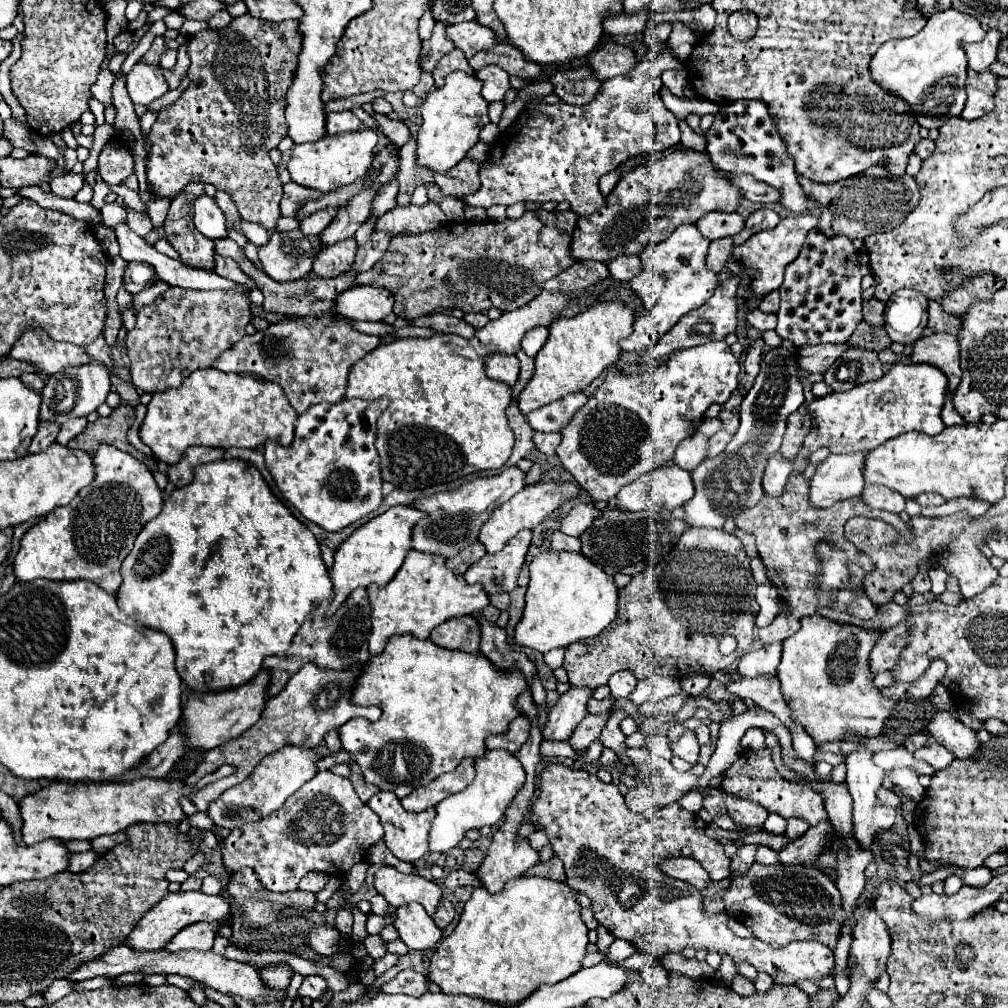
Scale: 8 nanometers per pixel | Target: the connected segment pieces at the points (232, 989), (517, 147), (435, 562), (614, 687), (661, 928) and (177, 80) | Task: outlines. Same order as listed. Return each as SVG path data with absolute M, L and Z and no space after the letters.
M121 944L97 960L85 962L81 968L77 968L73 974L69 974L69 980L87 980L87 978L97 978L97 976L113 976L115 978L115 976L121 976L127 972L145 972L145 976L149 976L149 974L179 974L179 976L203 982L221 994L241 996L243 1000L249 1000L253 1004L263 1004L263 1002L275 1000L273 992L263 984L263 980L259 978L257 970L253 970L253 966L243 964L243 962L235 962L235 960L227 960L211 950L209 952L197 952L197 950L165 952L161 948L157 952L133 952L133 948Z
M671 50L665 52L649 52L643 62L639 62L631 74L617 76L607 80L595 100L585 106L571 106L565 102L559 104L545 104L545 102L531 102L519 118L497 136L491 144L489 158L481 164L481 188L469 196L465 196L463 204L467 206L481 206L489 208L493 204L515 204L515 202L569 202L571 210L579 216L593 214L605 204L605 196L599 190L599 178L619 164L629 160L637 154L659 152L675 146L679 142L679 120L671 110L665 108L663 100L659 98L661 90L661 72L677 68L677 60L673 58Z
M409 552L395 578L385 584L369 584L369 598L373 608L373 628L369 636L369 652L381 654L387 640L399 634L413 634L427 638L429 632L449 618L481 612L489 606L489 594L481 584L469 586L461 574L445 568L445 556L429 556L427 552Z
M621 670L621 672L615 672L611 678L609 678L609 688L611 688L611 696L613 698L625 698L629 696L631 692L635 692L635 686L637 686L637 678L633 676L633 672L629 670Z
M553 762L539 776L539 796L531 810L531 820L537 822L537 828L543 828L549 836L549 842L565 864L567 884L593 900L593 912L601 926L605 926L615 938L631 942L639 952L663 958L671 952L681 952L687 946L707 948L709 952L729 954L735 962L745 960L755 966L759 972L767 972L775 984L799 984L801 980L817 982L821 976L829 974L835 966L833 950L821 942L789 942L781 948L773 948L763 940L739 938L727 928L727 914L707 916L701 902L701 894L683 882L675 882L659 870L659 862L669 856L689 856L701 862L713 880L723 880L725 874L731 874L729 858L723 852L723 846L705 834L705 822L699 814L687 812L679 804L669 804L663 810L651 814L635 814L625 806L625 798L615 784L601 782L595 774L585 770L573 770L559 762Z
M186 42L179 46L179 60L177 60L175 68L173 68L173 70L161 68L161 74L165 76L165 80L167 80L167 84L169 84L169 90L175 90L175 88L181 84L181 80L183 80L185 74L187 74L187 68L189 68L189 56L187 56Z

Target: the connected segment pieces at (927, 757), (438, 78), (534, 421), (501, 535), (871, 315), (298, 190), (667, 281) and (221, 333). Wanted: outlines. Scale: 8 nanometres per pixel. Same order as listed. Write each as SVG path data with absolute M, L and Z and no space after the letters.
M929 736L927 744L915 752L915 758L929 762L935 770L943 770L943 768L947 768L951 764L951 760L955 756L953 756L953 752L949 752L945 746L941 746L937 740L933 740Z
M453 48L449 54L445 54L445 56L437 62L437 66L435 66L435 70L433 70L435 84L441 86L443 80L445 80L445 76L447 76L449 72L455 72L455 70L469 72L469 62L467 62L465 54L463 54L459 48Z
M583 392L569 394L557 402L545 404L545 406L529 412L525 416L525 420L537 432L559 432L585 402L587 402L587 396Z
M541 480L537 484L525 486L521 492L517 492L511 500L507 500L493 516L483 524L479 532L479 542L485 544L487 552L499 552L521 528L535 528L539 522L543 522L553 510L563 506L567 500L575 498L579 494L579 488L573 482L555 482L555 480Z
M871 298L867 302L863 302L863 320L875 328L883 326L883 316L881 312L885 310L885 304L877 298Z
M287 182L283 184L283 198L281 198L281 216L295 216L295 212L309 200L315 200L315 198L321 198L323 192L319 190L311 190L311 188L305 188L305 186L299 186L295 182Z
M689 224L689 226L677 228L665 242L653 246L653 250L641 252L645 270L639 276L635 276L629 284L643 298L647 315L636 318L633 324L634 330L633 336L631 336L633 350L631 351L653 348L659 341L659 336L663 332L667 332L669 328L673 328L681 316L699 308L713 296L713 292L719 284L719 276L717 276L717 272L707 268L709 244L711 242L705 240L701 236L701 232L697 232L697 226Z
M235 282L229 292L191 290L169 286L163 296L137 312L137 324L127 334L127 356L131 360L131 382L145 392L179 388L181 380L195 370L213 368L217 356L233 348L251 322L249 284Z

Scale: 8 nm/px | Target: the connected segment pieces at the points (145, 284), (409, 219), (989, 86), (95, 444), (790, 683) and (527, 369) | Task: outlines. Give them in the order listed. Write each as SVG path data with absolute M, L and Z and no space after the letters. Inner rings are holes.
M129 262L127 268L125 268L125 288L131 292L131 294L139 294L141 290L149 288L155 284L157 276L155 272L149 268L149 264L141 264L141 262Z
M429 202L425 206L395 206L387 214L383 214L377 224L375 232L389 232L389 234L419 234L427 230L435 230L447 222L443 211L437 204Z
M969 70L967 82L965 82L967 102L961 112L961 116L965 120L975 120L993 110L995 82L997 82L997 76L991 74L991 70L985 70L985 72Z
M121 402L113 410L113 414L109 418L99 418L95 422L89 422L87 428L77 438L73 438L69 442L69 448L81 448L81 450L85 450L89 454L95 454L101 444L111 444L111 446L117 446L119 450L129 452L135 458L143 460L149 466L149 470L155 472L157 462L147 460L143 454L135 452L135 448L125 438L129 426L133 424L133 420L135 420L135 408L131 404L127 404L127 402Z
M819 614L805 616L801 628L783 642L783 656L777 668L783 696L793 710L793 718L803 724L817 746L843 742L853 734L863 738L883 734L885 722L897 702L881 696L881 690L873 684L875 676L869 668L869 652L875 644L877 636L873 632Z
M519 350L519 352L517 352L517 358L519 358L519 362L521 362L521 374L519 374L517 384L513 386L513 400L517 400L517 398L519 398L521 390L527 386L527 382L531 380L531 376L533 376L533 372L535 372L535 362L533 362L533 358L525 356L525 352L523 352L523 350Z

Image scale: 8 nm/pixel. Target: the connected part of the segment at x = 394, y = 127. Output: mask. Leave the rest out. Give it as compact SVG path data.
M375 114L375 120L379 124L379 128L397 144L397 146L405 146L411 138L411 130L405 122L401 120L395 120L395 118L389 118L389 116L381 116L381 114Z

